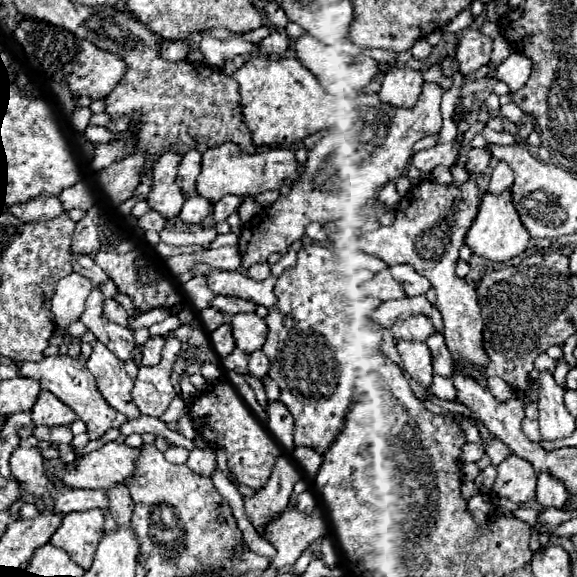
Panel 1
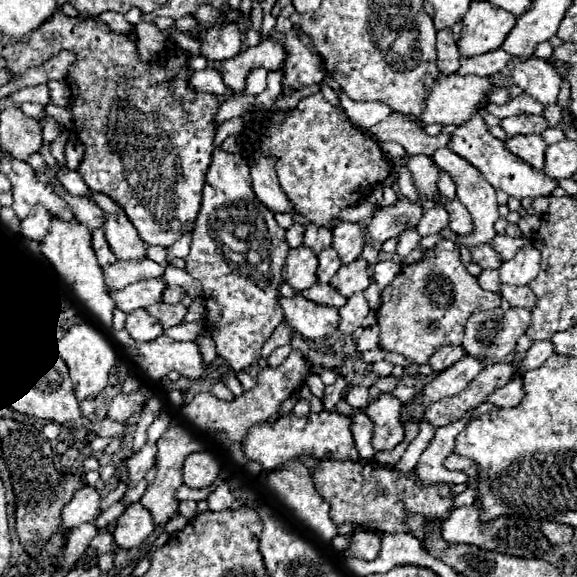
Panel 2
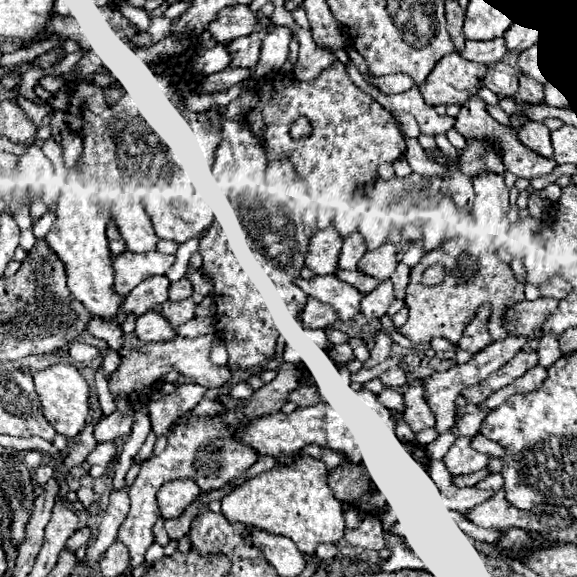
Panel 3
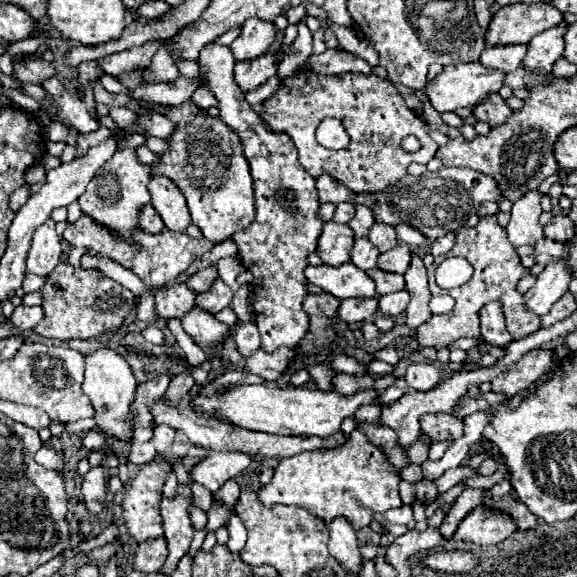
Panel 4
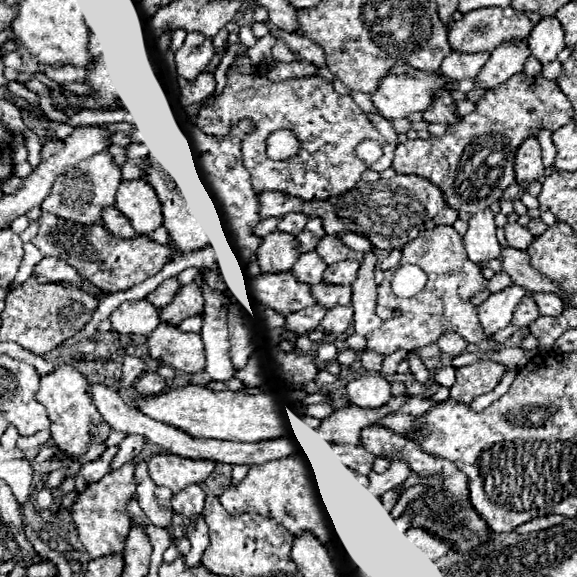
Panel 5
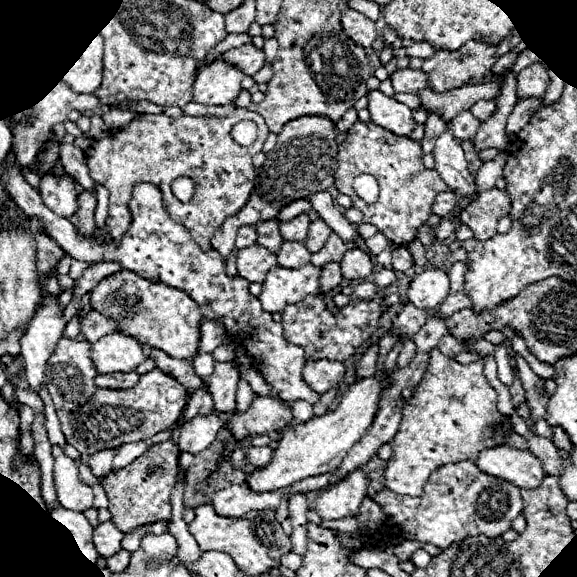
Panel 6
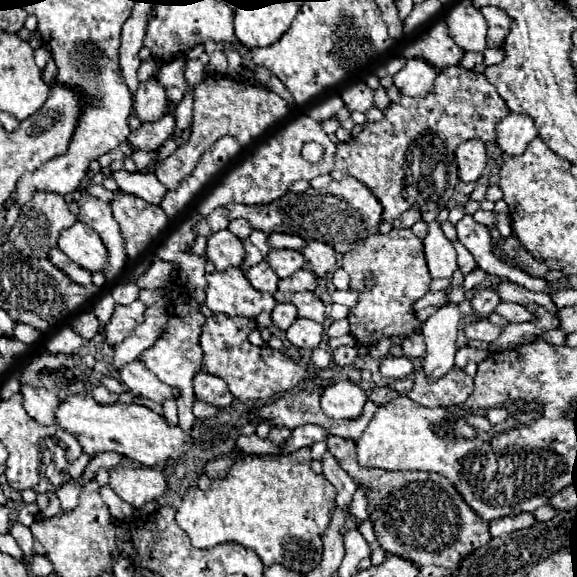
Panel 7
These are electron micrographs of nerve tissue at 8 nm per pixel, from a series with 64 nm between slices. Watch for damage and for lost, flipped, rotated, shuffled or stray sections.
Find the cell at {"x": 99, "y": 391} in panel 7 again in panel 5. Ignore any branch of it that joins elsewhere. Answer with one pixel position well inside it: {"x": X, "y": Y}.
{"x": 151, "y": 384}

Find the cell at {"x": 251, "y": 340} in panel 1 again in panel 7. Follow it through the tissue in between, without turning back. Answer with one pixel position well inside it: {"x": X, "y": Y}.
{"x": 224, "y": 250}

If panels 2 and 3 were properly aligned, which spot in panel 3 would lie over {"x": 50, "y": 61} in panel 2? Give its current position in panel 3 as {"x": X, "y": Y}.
{"x": 43, "y": 54}

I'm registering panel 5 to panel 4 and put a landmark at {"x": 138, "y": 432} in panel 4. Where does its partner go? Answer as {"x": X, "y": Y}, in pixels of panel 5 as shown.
{"x": 99, "y": 442}

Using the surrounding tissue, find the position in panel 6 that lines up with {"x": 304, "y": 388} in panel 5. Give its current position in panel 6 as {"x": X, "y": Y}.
{"x": 382, "y": 326}

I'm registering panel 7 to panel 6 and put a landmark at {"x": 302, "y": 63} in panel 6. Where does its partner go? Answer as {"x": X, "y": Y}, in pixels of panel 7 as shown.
{"x": 404, "y": 145}

